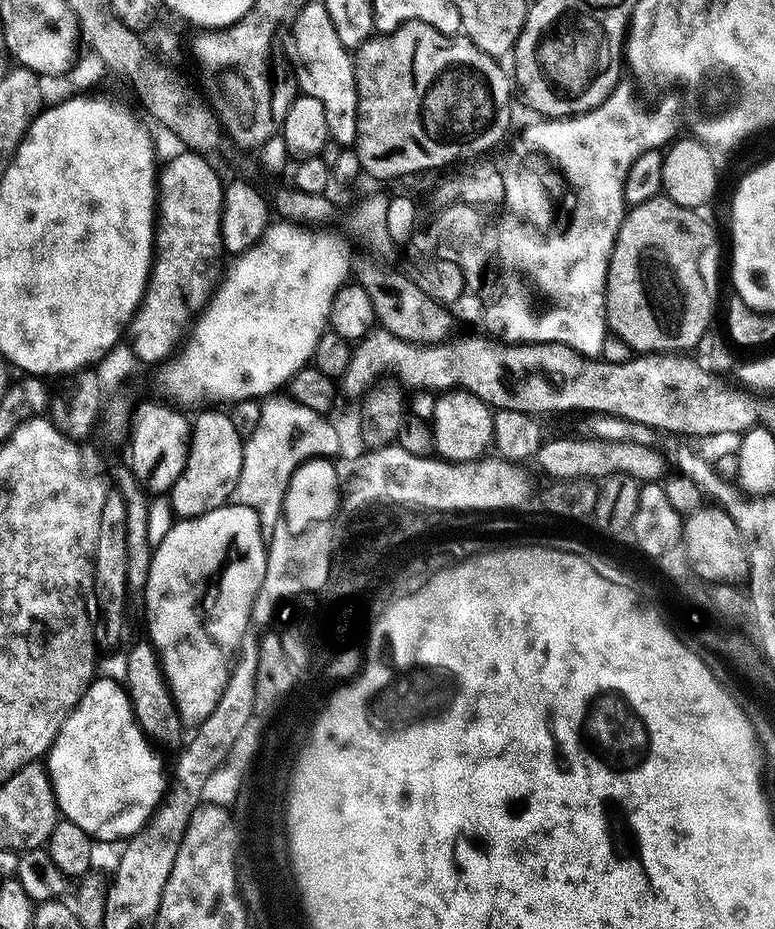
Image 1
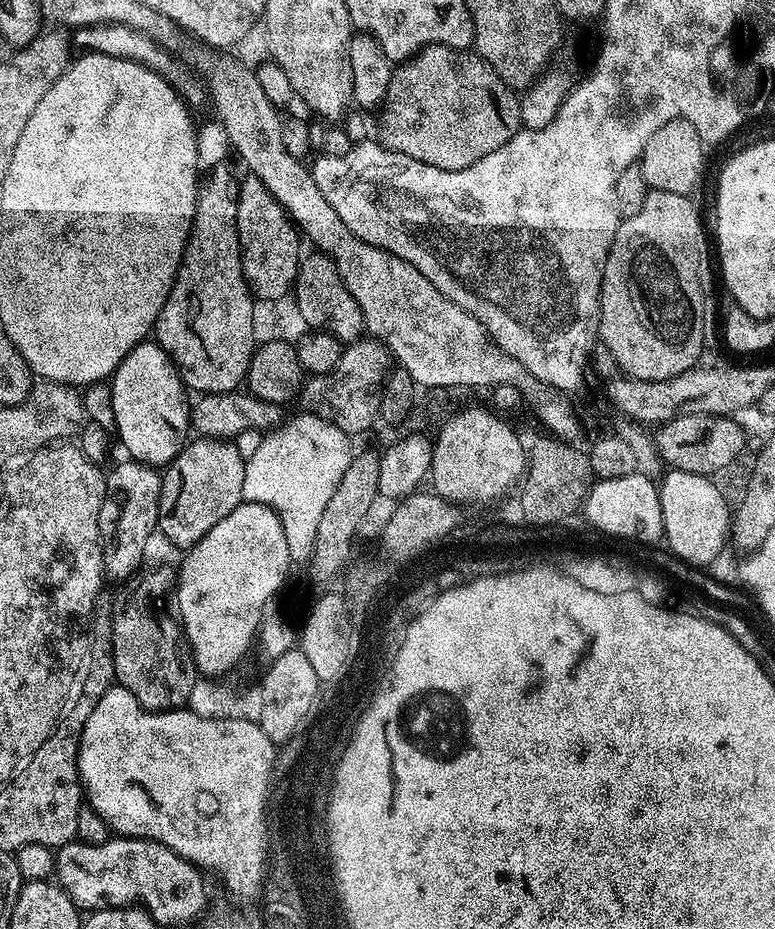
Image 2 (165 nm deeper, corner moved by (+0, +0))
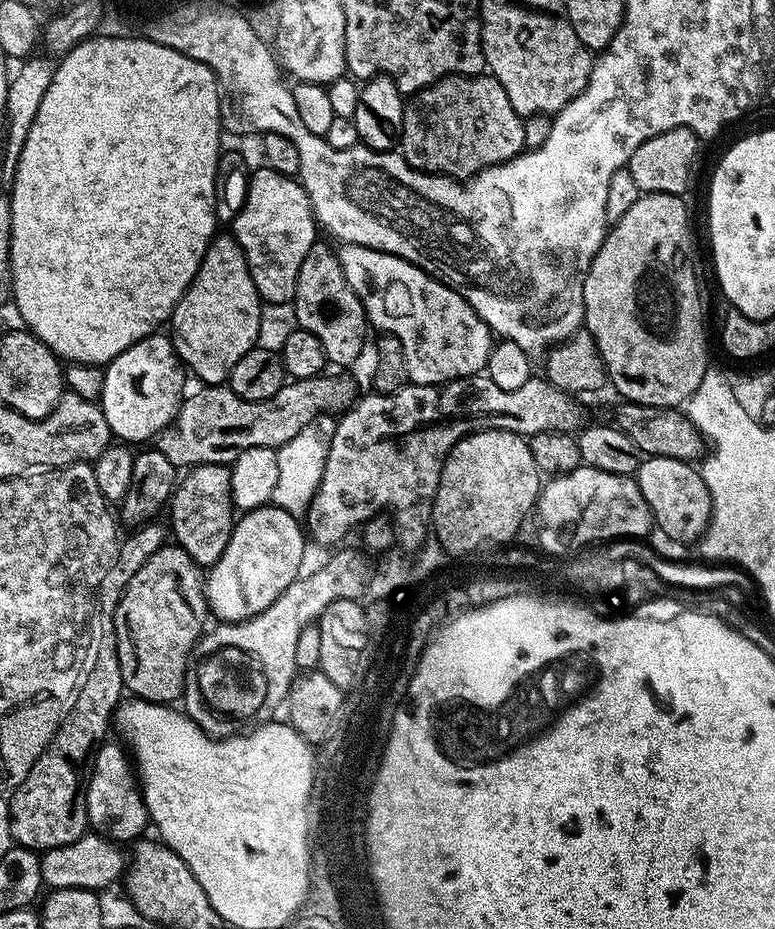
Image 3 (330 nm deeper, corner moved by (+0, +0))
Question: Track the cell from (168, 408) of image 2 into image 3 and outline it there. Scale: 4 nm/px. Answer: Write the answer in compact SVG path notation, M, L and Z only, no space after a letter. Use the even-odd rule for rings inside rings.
M160 335L142 338L118 354L118 358L114 358L103 369L104 389L98 403L104 409L104 417L113 437L132 446L143 440L155 441L175 420L185 395L186 369L181 364L171 339L167 335Z

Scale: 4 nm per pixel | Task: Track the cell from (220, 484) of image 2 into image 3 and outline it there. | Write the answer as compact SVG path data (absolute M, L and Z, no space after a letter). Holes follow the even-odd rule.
M198 464L192 467L189 467L187 471L183 473L179 477L178 483L175 488L172 489L172 494L170 497L170 509L172 508L172 532L170 528L170 536L172 536L175 543L182 550L186 550L186 554L190 554L190 558L192 559L193 565L200 566L200 564L204 564L203 566L211 566L216 563L218 557L222 554L222 550L225 549L225 546L228 545L228 539L230 538L230 534L232 533L232 525L234 523L234 515L232 516L232 512L234 513L234 505L232 501L232 488L231 488L231 471L225 465L222 464Z

